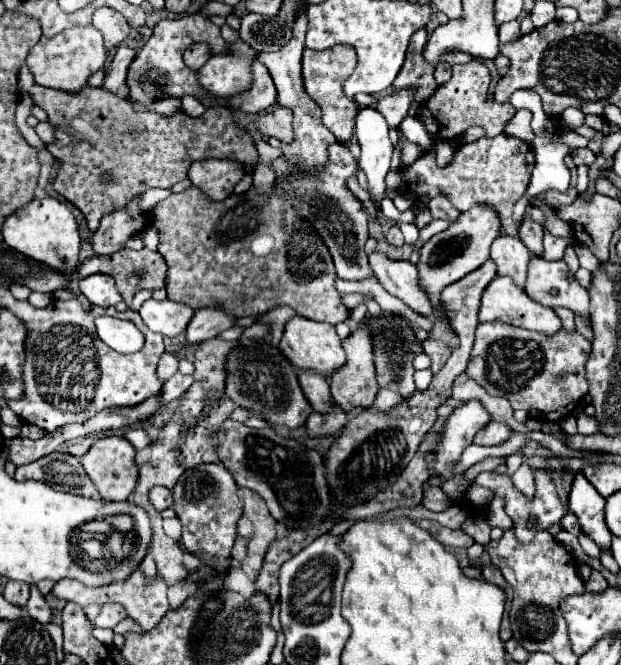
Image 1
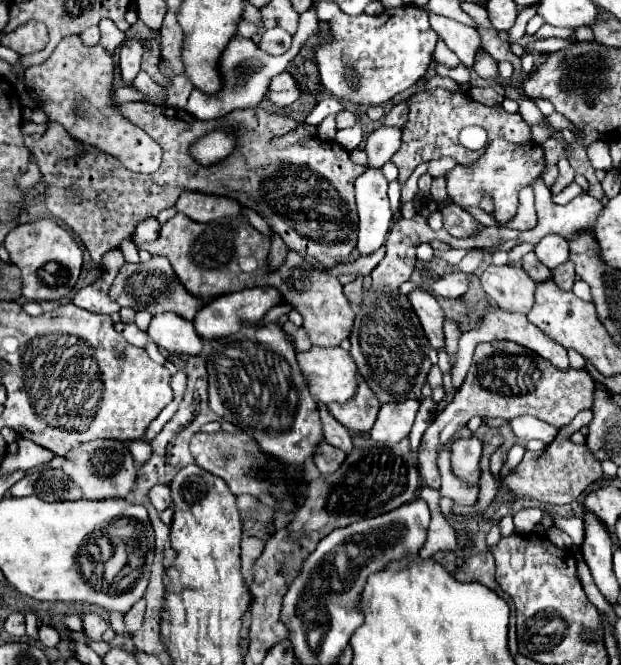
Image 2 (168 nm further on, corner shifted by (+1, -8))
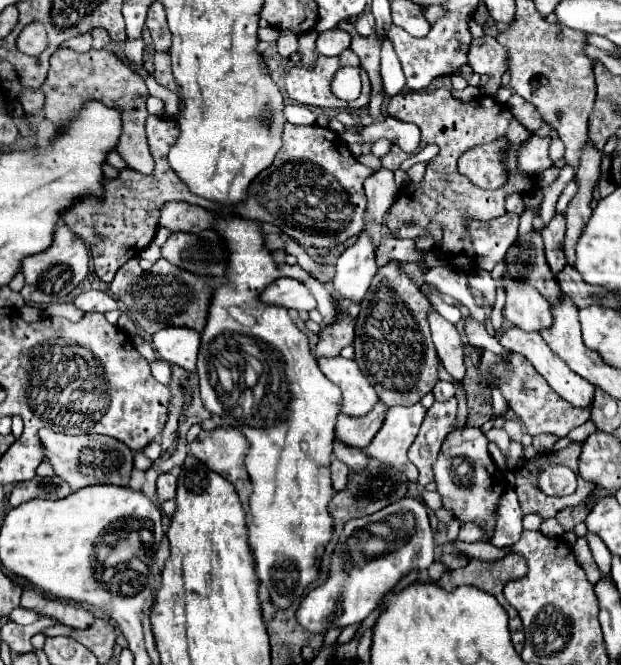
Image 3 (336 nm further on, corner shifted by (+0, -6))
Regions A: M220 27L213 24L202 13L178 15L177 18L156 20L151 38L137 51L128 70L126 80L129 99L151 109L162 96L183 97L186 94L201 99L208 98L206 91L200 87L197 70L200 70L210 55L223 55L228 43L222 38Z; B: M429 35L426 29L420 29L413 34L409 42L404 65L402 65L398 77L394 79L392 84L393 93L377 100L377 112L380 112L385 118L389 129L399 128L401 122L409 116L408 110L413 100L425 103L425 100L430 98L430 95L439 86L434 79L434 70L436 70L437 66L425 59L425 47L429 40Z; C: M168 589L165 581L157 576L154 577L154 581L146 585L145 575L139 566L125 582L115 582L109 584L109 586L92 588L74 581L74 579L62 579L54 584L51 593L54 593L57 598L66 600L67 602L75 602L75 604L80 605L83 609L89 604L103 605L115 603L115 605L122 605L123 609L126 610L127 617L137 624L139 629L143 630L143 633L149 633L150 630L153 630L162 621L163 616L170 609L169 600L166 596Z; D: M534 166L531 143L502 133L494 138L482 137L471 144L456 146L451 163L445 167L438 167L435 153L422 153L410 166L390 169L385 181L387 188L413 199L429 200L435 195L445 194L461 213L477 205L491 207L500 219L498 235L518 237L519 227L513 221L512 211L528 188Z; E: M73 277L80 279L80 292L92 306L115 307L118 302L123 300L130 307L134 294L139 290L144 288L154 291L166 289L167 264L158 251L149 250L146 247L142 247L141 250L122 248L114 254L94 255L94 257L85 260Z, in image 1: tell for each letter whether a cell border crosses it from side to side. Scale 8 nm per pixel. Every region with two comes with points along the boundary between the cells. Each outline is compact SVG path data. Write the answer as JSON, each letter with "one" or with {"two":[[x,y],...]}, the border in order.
{"A":{"two":[[212,54],[210,47],[204,41],[194,43],[183,52],[183,61],[196,71]]},"B":{"two":[[393,93],[406,88],[411,93],[413,99]]},"C":"one","D":"one","E":{"two":[[80,279],[91,273],[107,273],[113,278],[115,289],[123,299]]}}

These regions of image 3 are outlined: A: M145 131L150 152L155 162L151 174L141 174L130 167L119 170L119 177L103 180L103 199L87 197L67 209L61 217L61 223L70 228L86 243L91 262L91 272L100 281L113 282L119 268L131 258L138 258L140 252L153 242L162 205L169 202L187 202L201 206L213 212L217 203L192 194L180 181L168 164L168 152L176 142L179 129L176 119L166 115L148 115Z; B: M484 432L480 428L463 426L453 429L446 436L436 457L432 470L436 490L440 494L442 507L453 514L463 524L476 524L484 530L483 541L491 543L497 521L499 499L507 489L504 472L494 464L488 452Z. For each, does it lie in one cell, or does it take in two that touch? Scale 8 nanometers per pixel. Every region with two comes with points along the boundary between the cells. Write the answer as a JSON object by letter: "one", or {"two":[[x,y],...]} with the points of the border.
{"A":"one","B":"one"}

